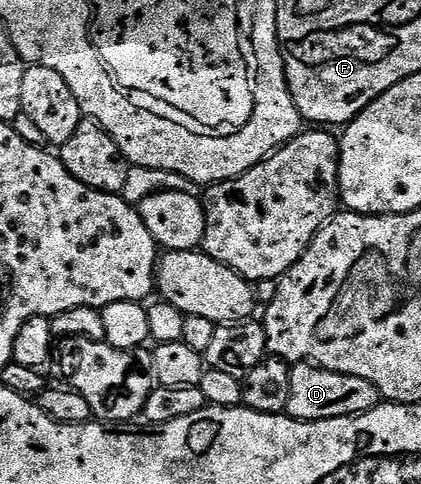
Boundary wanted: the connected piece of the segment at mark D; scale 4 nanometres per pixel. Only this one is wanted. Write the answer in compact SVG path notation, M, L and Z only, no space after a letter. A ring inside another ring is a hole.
M297 362L291 366L291 387L286 413L298 422L316 422L330 418L353 418L380 405L379 389L361 376L349 376L341 372L324 370L309 362Z

